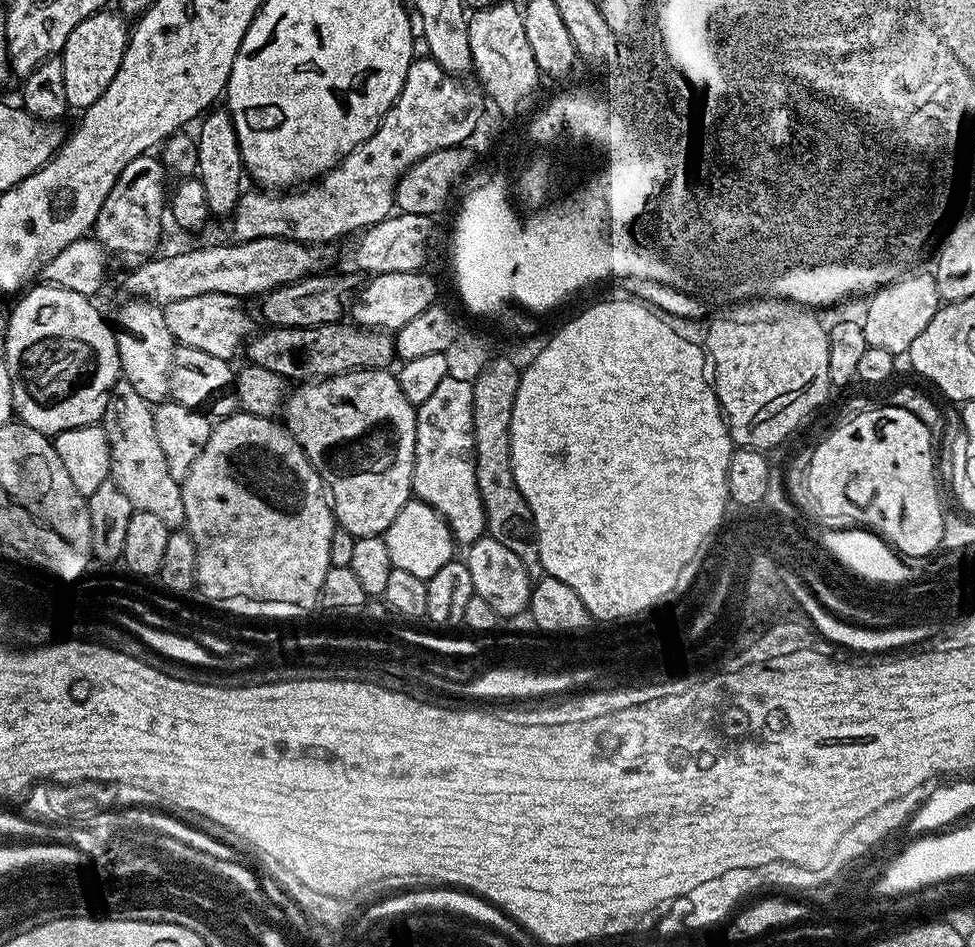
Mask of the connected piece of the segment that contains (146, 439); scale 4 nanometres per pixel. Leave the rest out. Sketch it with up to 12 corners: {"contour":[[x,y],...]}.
{"contour":[[131,390],[116,408],[115,479],[133,509],[184,524],[184,489]]}

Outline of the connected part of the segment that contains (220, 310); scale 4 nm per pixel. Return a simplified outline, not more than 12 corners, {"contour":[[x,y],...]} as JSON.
{"contour":[[241,297],[163,305],[177,345],[229,362],[253,335]]}

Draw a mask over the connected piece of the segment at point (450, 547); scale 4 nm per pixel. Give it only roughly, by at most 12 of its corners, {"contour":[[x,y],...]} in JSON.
{"contour":[[409,498],[383,537],[392,567],[426,581],[458,548],[442,514]]}

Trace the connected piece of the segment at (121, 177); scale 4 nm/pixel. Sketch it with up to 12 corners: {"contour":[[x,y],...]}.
{"contour":[[134,158],[94,225],[128,266],[157,255],[166,224],[166,169]]}

